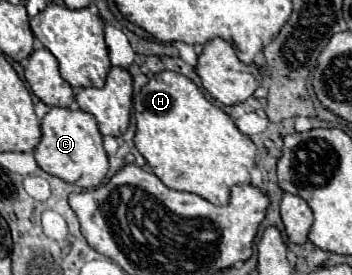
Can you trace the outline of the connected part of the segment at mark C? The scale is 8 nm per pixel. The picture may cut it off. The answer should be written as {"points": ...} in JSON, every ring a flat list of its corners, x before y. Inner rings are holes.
{"points":[[52,108,42,120,42,140,34,148,34,158,44,172,82,188,94,188,102,184,108,174,108,158,102,148,102,136,96,120,92,114,82,110]]}

